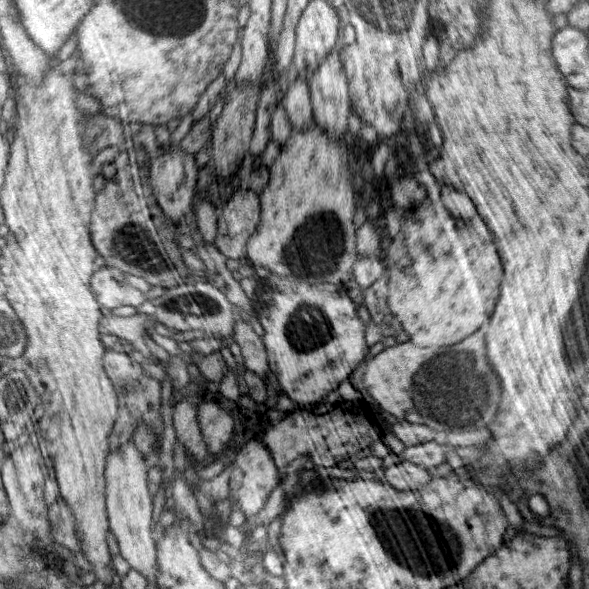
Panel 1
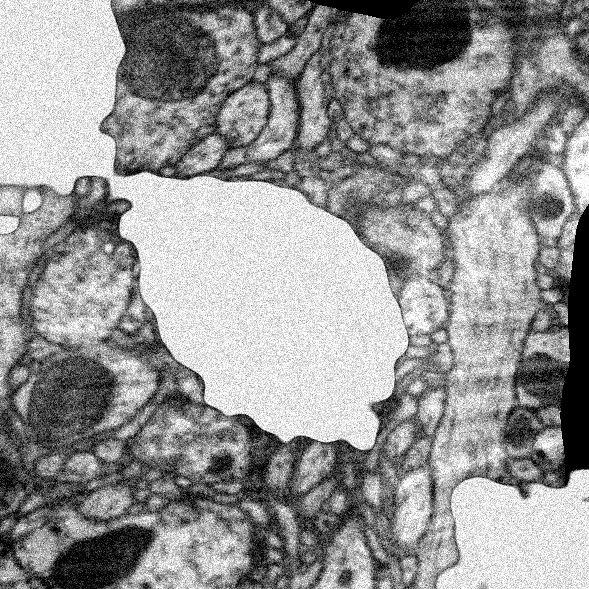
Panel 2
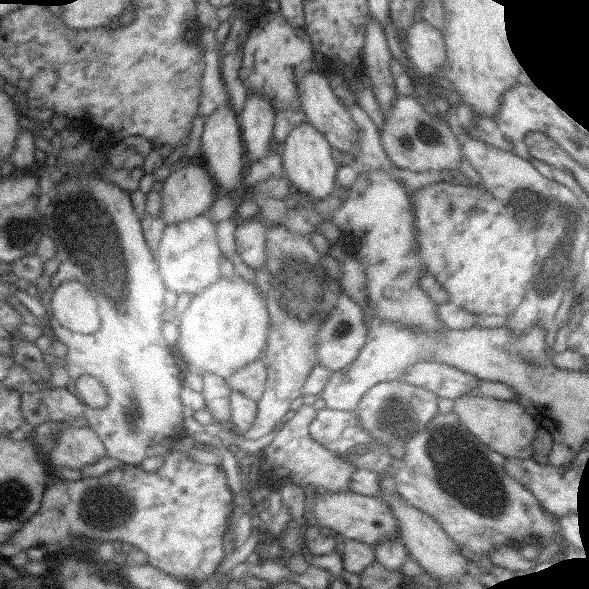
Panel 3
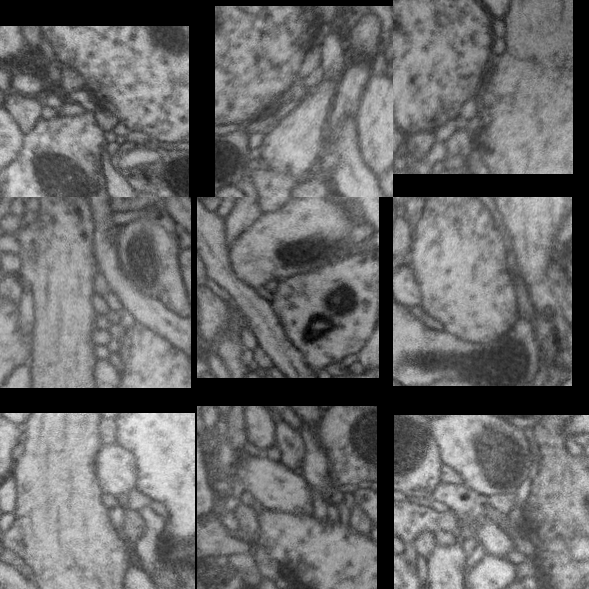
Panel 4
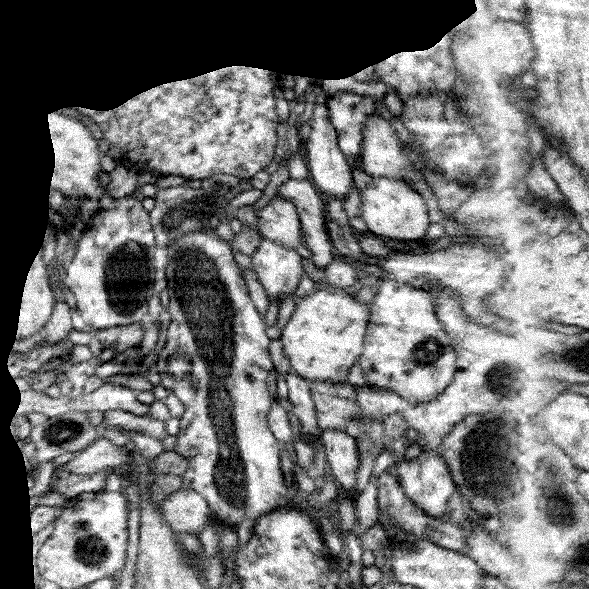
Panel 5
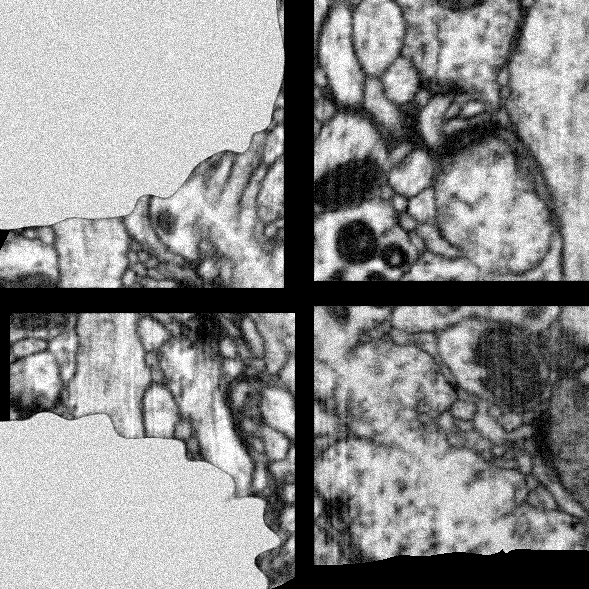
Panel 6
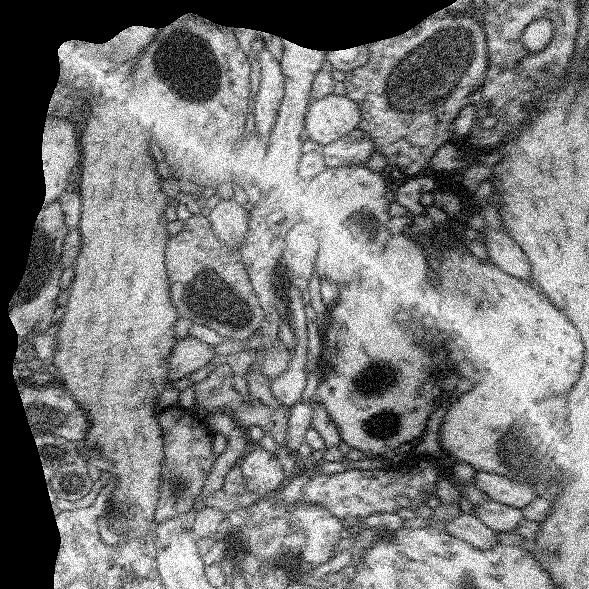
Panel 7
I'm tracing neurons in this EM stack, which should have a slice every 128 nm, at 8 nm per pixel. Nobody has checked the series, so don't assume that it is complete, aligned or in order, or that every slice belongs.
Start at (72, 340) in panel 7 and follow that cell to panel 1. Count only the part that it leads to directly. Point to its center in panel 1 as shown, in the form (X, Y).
(45, 267)

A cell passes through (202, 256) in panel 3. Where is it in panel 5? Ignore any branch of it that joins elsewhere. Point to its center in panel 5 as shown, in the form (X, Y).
(278, 266)

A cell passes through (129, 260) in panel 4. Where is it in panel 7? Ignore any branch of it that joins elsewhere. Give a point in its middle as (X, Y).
(192, 356)

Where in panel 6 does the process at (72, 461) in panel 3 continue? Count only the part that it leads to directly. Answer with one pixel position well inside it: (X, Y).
(161, 413)

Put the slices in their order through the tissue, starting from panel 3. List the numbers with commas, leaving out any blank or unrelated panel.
3, 5, 4, 6, 2, 1, 7

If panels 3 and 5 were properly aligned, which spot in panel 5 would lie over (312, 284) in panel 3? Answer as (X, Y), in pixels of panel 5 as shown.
(403, 313)

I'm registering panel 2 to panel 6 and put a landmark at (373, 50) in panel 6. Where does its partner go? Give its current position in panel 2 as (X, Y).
(233, 137)

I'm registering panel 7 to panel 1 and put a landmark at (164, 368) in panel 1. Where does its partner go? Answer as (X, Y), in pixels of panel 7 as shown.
(231, 433)

